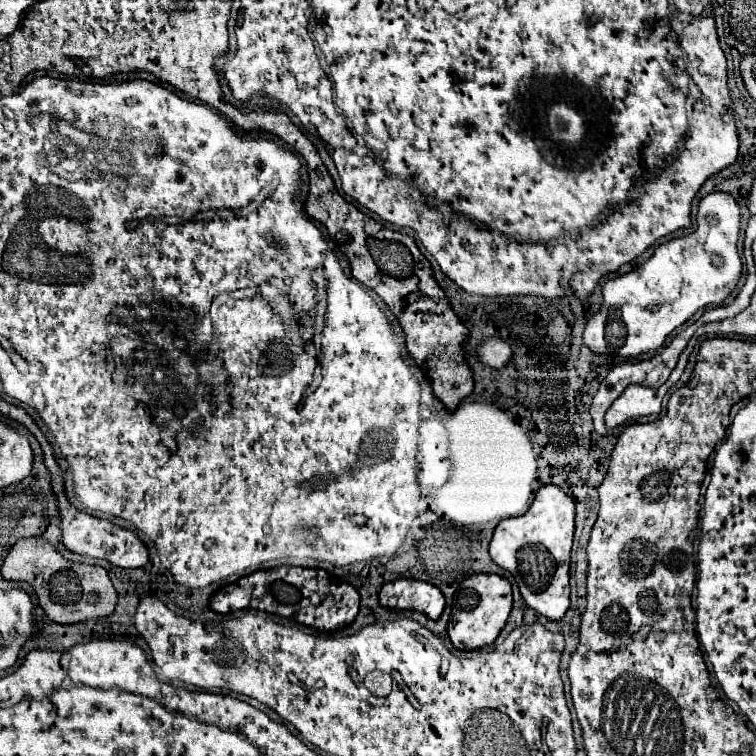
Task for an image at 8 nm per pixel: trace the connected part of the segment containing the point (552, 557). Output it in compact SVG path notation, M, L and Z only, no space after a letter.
M546 484L546 486L540 486L540 490L538 490L532 506L528 508L528 512L518 516L518 518L502 520L496 526L494 536L490 540L490 558L516 578L524 602L530 608L534 608L538 614L546 616L548 620L562 618L564 612L570 606L568 572L570 572L572 538L574 538L574 500L568 494L564 494L558 486Z

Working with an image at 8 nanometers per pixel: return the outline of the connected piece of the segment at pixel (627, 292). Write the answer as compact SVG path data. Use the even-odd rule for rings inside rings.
M712 192L704 196L698 204L696 230L692 234L660 244L640 268L606 282L600 312L586 322L584 344L596 354L618 354L622 358L656 352L666 336L700 308L722 304L742 276L742 260L738 256L740 218L740 204L732 194ZM712 254L724 258L722 268L710 264Z

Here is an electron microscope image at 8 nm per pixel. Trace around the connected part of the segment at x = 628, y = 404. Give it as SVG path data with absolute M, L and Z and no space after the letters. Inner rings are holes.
M640 384L628 386L620 398L614 400L614 404L606 412L606 426L612 430L626 420L640 418L640 416L652 416L658 414L662 408L662 396L664 392L656 392L654 388L646 388Z

